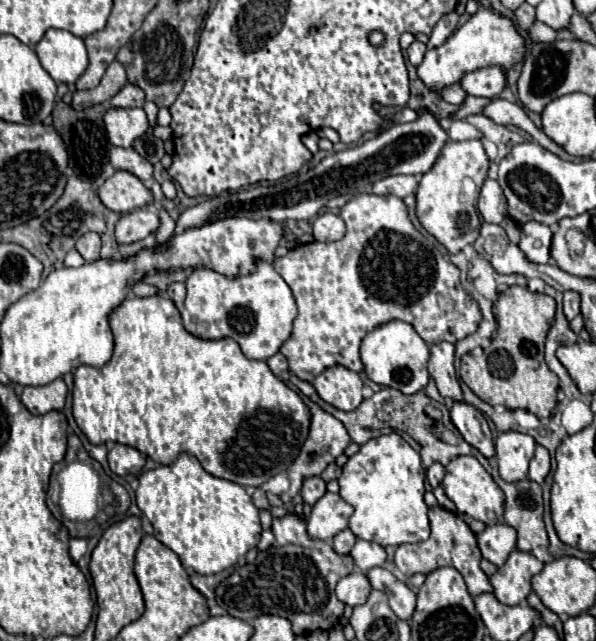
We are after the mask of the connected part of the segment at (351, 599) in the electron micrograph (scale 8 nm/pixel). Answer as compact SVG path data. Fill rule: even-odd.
M352 572L340 580L340 584L336 586L336 596L348 606L358 606L368 600L370 590L372 586L368 584L368 578L362 572Z

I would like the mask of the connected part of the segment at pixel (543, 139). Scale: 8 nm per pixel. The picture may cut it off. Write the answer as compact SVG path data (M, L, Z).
M492 98L492 100L486 104L486 108L482 110L482 114L488 116L488 118L492 118L496 124L514 124L514 126L522 128L524 132L528 132L528 134L534 138L534 142L538 142L538 144L544 146L546 150L550 150L550 152L554 152L554 154L558 154L558 156L562 156L562 158L566 158L566 160L570 158L564 148L560 148L560 146L558 146L556 142L552 142L540 128L534 126L534 122L528 118L528 114L522 110L520 104L512 104L512 102L502 100L502 98Z

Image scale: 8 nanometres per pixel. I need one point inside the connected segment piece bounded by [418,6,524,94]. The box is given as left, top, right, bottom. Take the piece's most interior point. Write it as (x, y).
(487, 39)

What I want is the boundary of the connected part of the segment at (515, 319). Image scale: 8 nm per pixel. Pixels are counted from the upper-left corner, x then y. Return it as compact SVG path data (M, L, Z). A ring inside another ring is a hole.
M510 286L498 296L496 308L496 338L480 358L474 358L472 354L462 358L460 376L478 398L492 406L504 406L508 410L524 408L538 418L548 418L558 404L558 376L544 362L544 342L554 324L556 302L546 294L536 294L522 286Z

